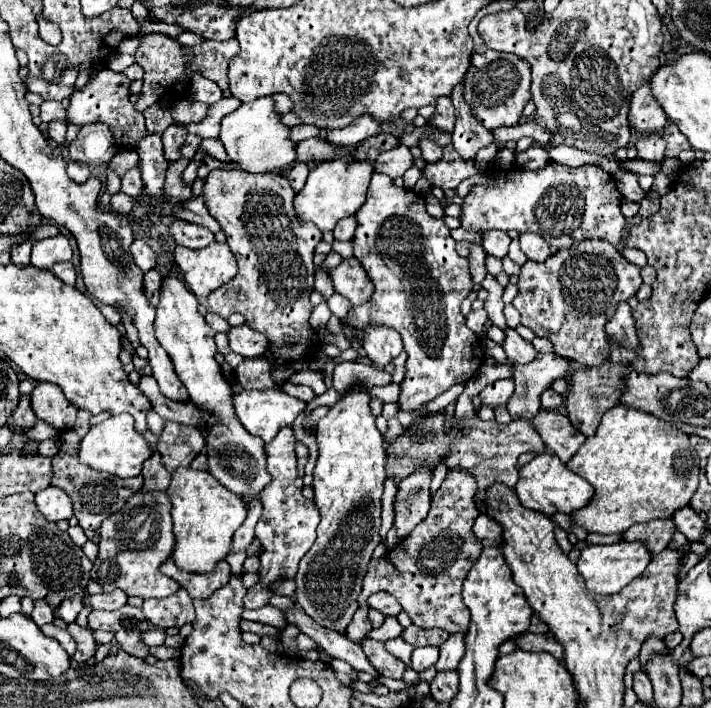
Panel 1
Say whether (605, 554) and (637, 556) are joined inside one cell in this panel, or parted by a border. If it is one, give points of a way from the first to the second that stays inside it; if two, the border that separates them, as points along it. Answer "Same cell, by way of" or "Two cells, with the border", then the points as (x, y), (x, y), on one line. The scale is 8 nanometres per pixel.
Same cell, by way of (620, 555)

